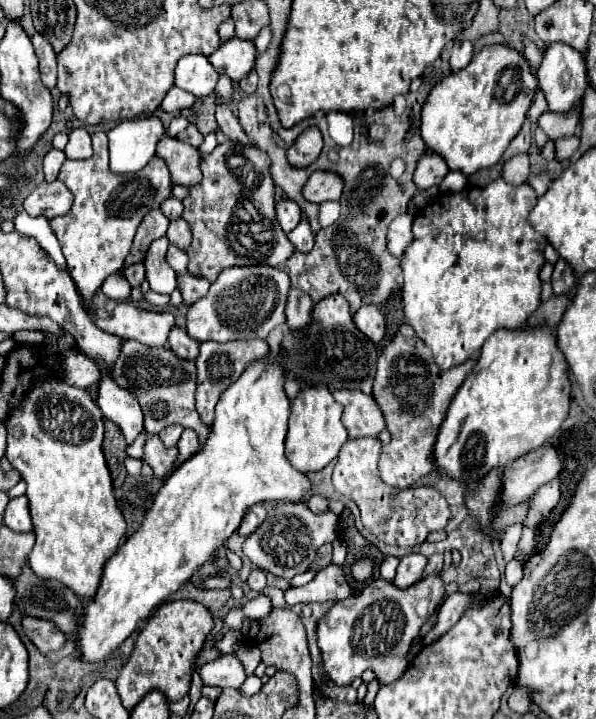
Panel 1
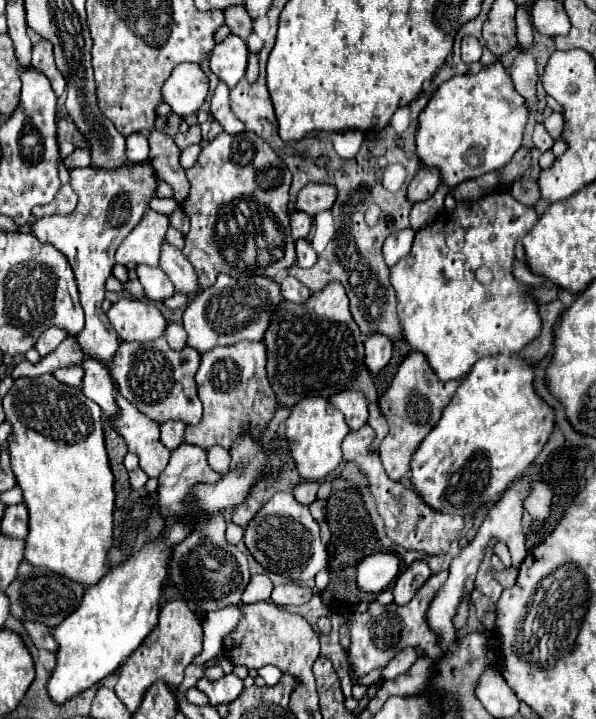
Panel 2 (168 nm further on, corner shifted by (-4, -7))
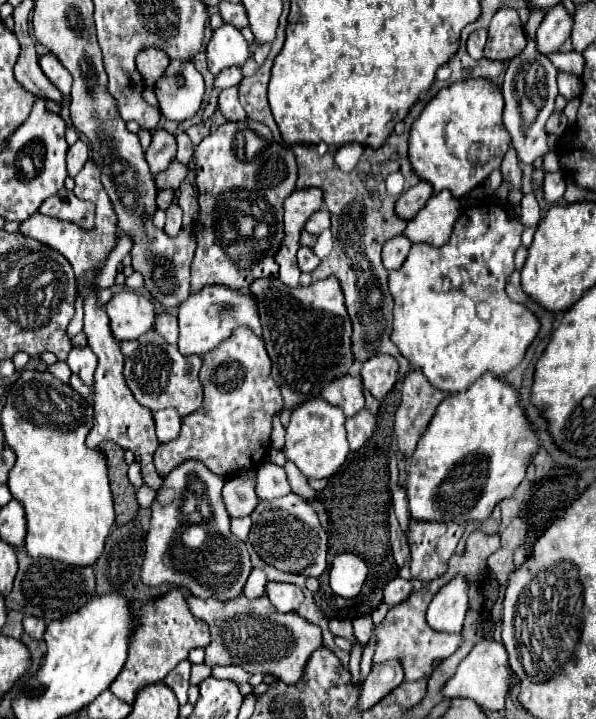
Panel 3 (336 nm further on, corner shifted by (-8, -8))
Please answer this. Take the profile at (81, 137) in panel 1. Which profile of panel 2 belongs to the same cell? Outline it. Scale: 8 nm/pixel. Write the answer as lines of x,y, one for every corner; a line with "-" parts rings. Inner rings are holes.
85,147
85,149
75,149
69,157
65,157
63,159
63,163
65,163
65,167
67,169
77,169
77,167
89,167
89,163
91,163
91,155
89,155
89,149

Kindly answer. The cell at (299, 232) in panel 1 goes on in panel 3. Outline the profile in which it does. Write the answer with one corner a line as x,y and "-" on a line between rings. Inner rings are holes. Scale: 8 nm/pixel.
301,246
297,250
297,262
301,272
313,272
321,264
321,258
309,246

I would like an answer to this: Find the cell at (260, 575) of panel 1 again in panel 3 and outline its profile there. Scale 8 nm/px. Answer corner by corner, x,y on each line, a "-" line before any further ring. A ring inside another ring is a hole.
255,568
255,570
251,572
247,584
245,584
243,594
245,594
247,598
259,598
259,596
265,594
265,586
267,586
267,576
265,576
265,572

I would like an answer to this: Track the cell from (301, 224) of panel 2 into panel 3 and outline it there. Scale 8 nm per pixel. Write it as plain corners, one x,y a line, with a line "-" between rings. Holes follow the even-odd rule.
327,210
315,212
315,214
307,220
307,224
305,224
305,230
307,230
309,234
319,234
319,232
323,232
325,228
329,228
329,212
327,212

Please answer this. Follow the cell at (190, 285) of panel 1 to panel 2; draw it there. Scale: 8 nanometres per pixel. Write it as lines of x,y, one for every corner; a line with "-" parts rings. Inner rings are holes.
167,239
163,243
163,247
161,247
159,267
173,281
175,291
185,293
187,297
193,297
193,295
199,293
199,283
197,283
197,275
193,273
193,267
187,263
185,255
181,253
181,249
173,247

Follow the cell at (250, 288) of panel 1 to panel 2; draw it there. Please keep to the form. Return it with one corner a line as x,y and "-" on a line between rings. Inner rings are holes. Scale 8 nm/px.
219,275
215,285
197,293
183,311
183,327
187,345
199,353
207,353
219,345
233,345
237,341
261,341
265,327
277,305
283,301
281,289
267,277
231,277

